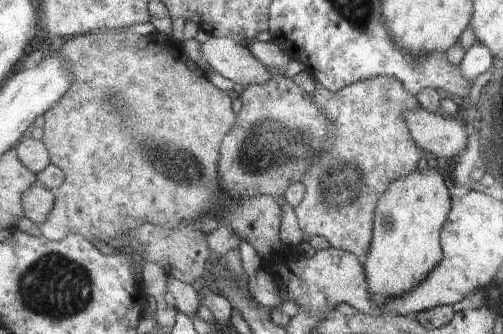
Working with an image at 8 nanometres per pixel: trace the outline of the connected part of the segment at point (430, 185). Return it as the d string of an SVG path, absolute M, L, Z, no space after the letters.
M412 172L393 181L376 202L371 221L371 240L361 260L369 300L382 306L387 300L411 292L442 259L440 228L450 209L448 188L439 172Z

